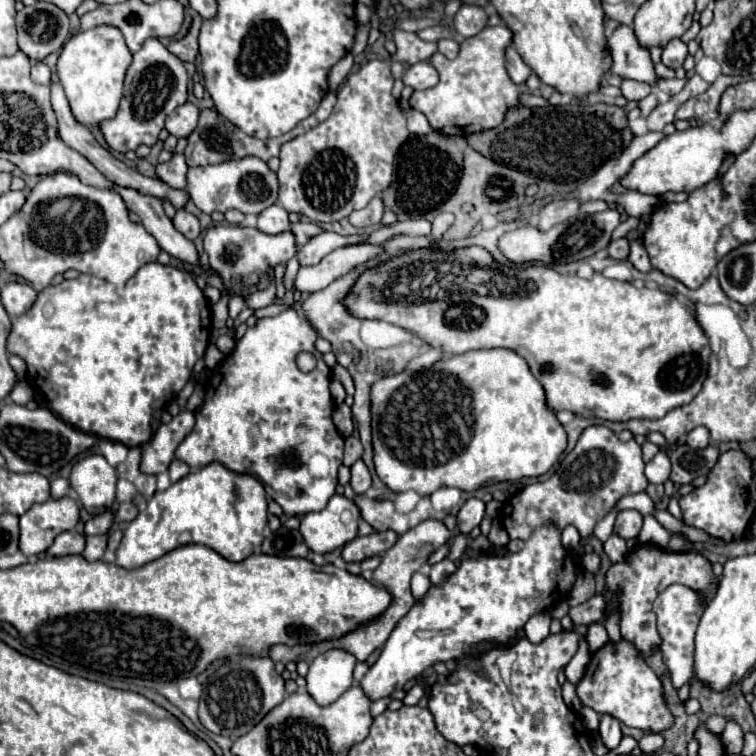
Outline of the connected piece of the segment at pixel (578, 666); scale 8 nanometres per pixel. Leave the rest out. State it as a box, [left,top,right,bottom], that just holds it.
[564,640,590,684]

